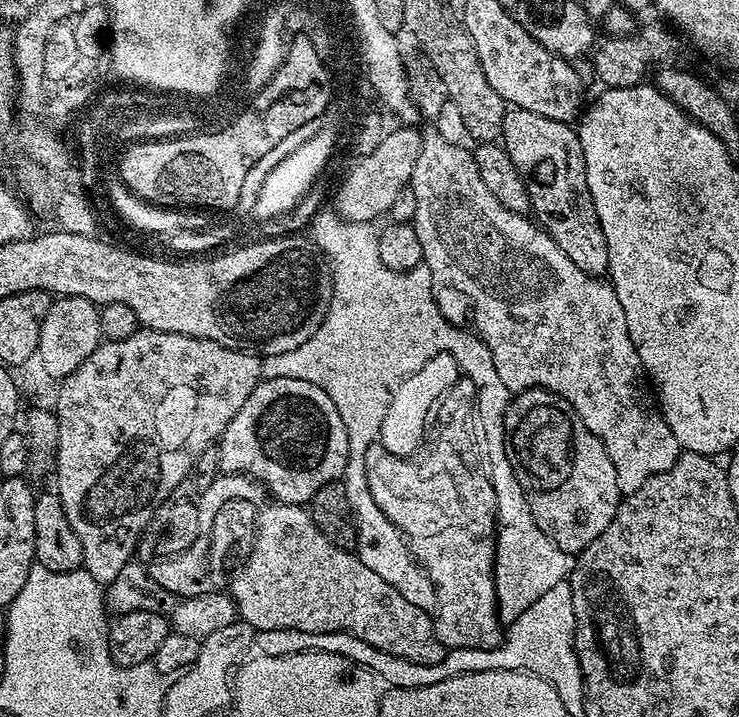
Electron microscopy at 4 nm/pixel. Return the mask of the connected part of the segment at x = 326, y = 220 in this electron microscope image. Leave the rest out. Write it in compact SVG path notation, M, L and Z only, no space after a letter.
M319 210L314 213L310 221L310 239L321 252L324 253L325 260L328 261L332 270L332 297L328 306L328 313L322 318L322 322L314 334L310 338L306 338L306 342L302 342L302 346L294 346L294 350L286 350L286 354L274 354L273 356L264 356L262 360L262 372L265 377L285 376L286 378L305 379L306 382L312 382L315 386L320 386L322 390L330 396L334 405L338 408L339 417L342 418L342 426L346 426L346 438L348 439L348 461L342 477L342 483L346 490L346 498L350 502L350 510L352 511L352 519L356 526L356 543L354 551L360 560L370 570L374 570L374 574L379 574L385 582L390 582L390 586L394 586L394 590L398 590L398 594L402 594L402 598L406 598L406 602L411 602L414 606L418 606L422 611L431 613L436 603L436 591L432 589L432 583L428 580L428 575L424 573L424 569L414 562L414 557L410 551L409 541L394 526L394 522L390 522L390 518L386 518L386 514L382 514L382 510L378 510L378 502L374 502L374 498L368 496L365 491L363 469L361 468L361 456L364 455L364 446L368 440L373 439L373 433L380 426L380 416L384 416L384 404L388 404L388 392L392 392L392 388L396 388L396 380L400 380L400 376L408 376L408 372L412 372L412 368L420 368L420 360L428 360L428 356L432 356L432 352L436 352L436 348L452 348L454 358L460 364L460 371L470 383L476 388L476 419L481 429L488 428L488 440L483 445L482 452L488 455L488 464L486 460L486 468L492 477L492 489L496 495L496 610L505 625L514 623L521 619L529 610L530 606L534 606L538 602L538 598L542 598L542 594L546 594L546 590L558 586L558 582L568 580L572 574L572 566L574 556L571 552L563 552L549 536L542 534L542 530L538 530L538 522L534 522L534 514L530 514L530 502L526 502L526 494L522 490L522 486L518 482L518 478L514 474L514 470L508 461L508 450L504 446L504 415L508 409L510 393L508 387L502 382L502 378L498 375L498 369L494 366L494 358L490 349L484 345L484 341L471 331L463 332L460 328L455 328L453 321L440 311L440 307L436 304L436 297L432 295L432 279L430 278L430 270L423 266L417 266L407 269L403 272L396 272L390 266L386 266L386 262L382 262L382 254L378 254L378 232L371 223L363 224L362 222L352 222L345 220L339 212L335 210Z

